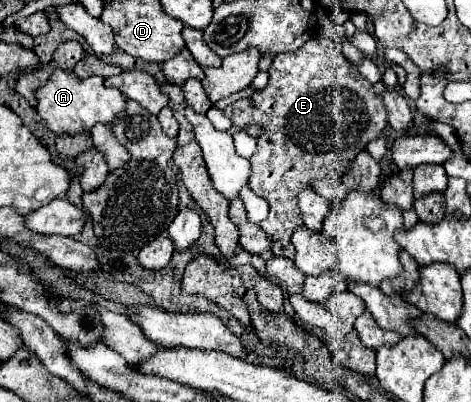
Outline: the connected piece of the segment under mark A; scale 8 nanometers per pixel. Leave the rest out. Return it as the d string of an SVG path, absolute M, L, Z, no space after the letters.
M54 70L50 80L36 90L38 96L38 114L48 122L48 128L54 134L82 134L90 132L96 124L112 124L126 106L126 98L116 88L106 88L104 78L90 76L86 80L80 80L72 72Z

